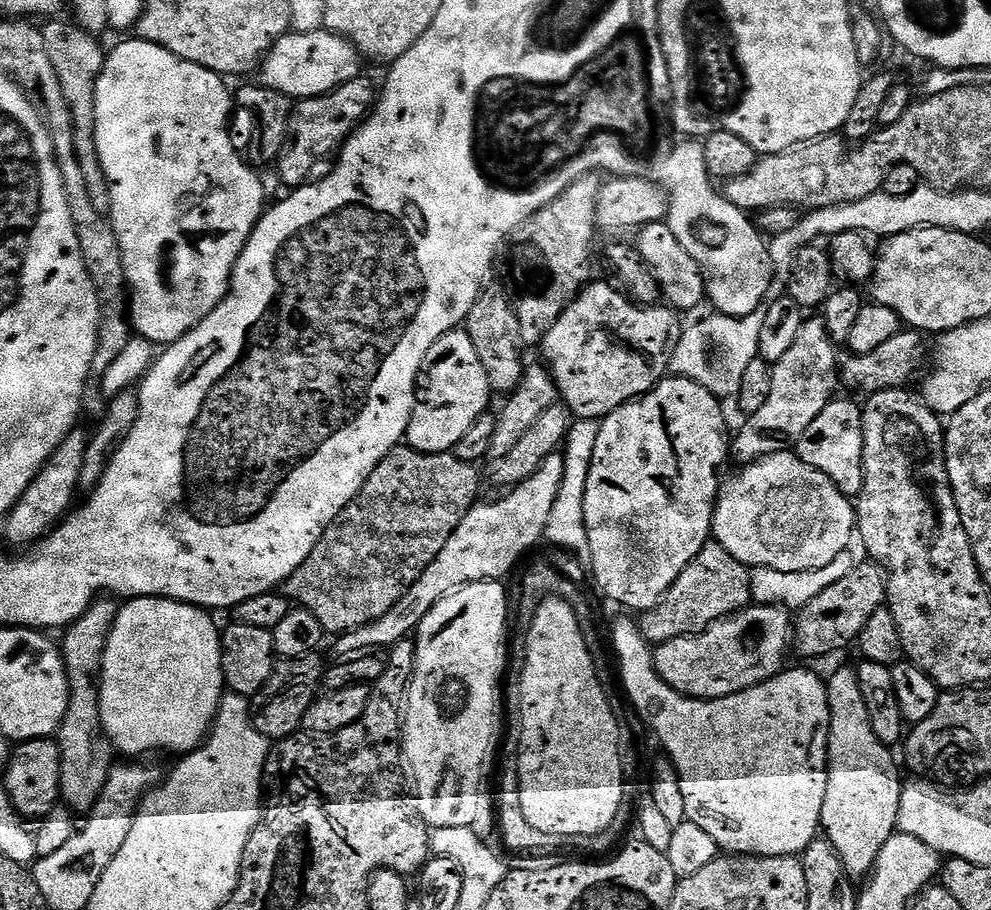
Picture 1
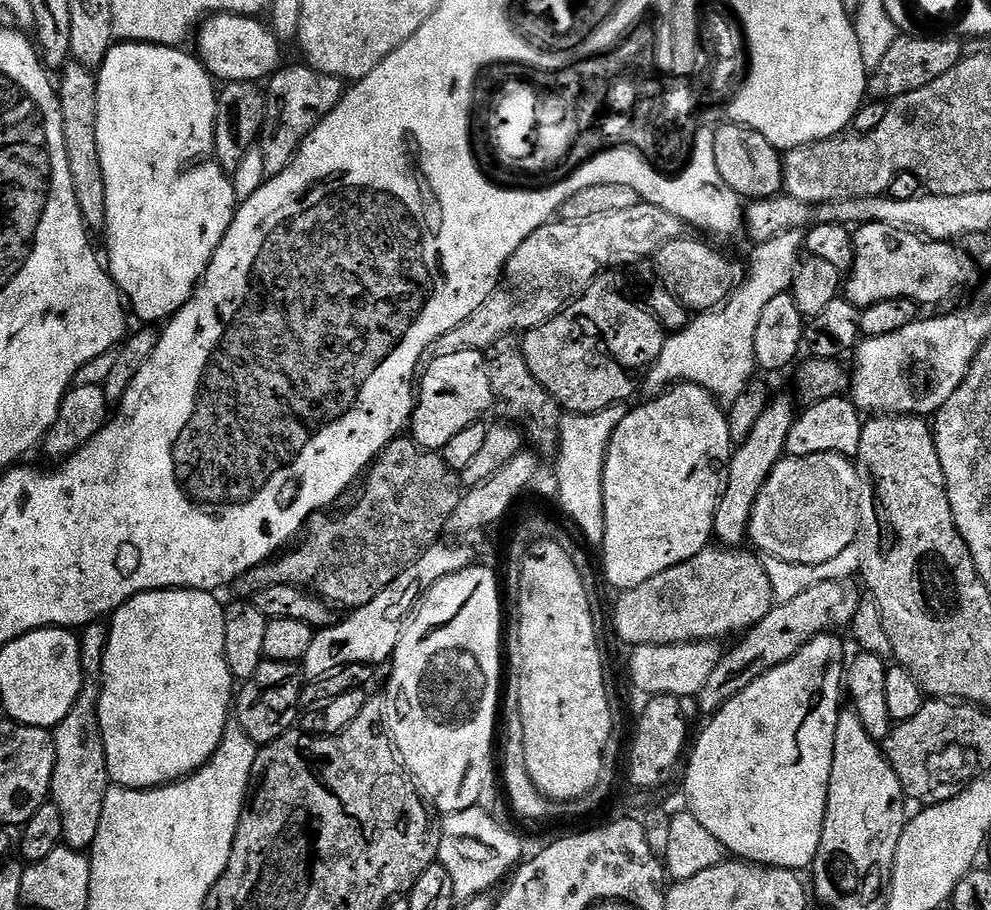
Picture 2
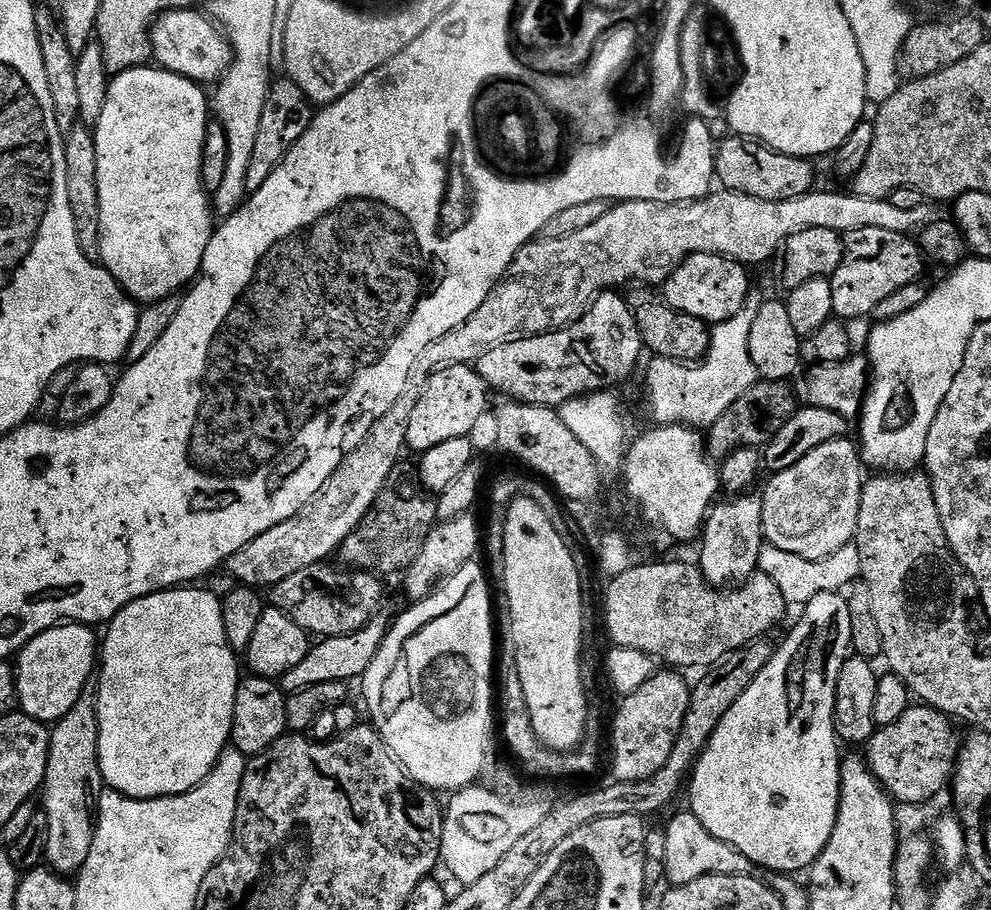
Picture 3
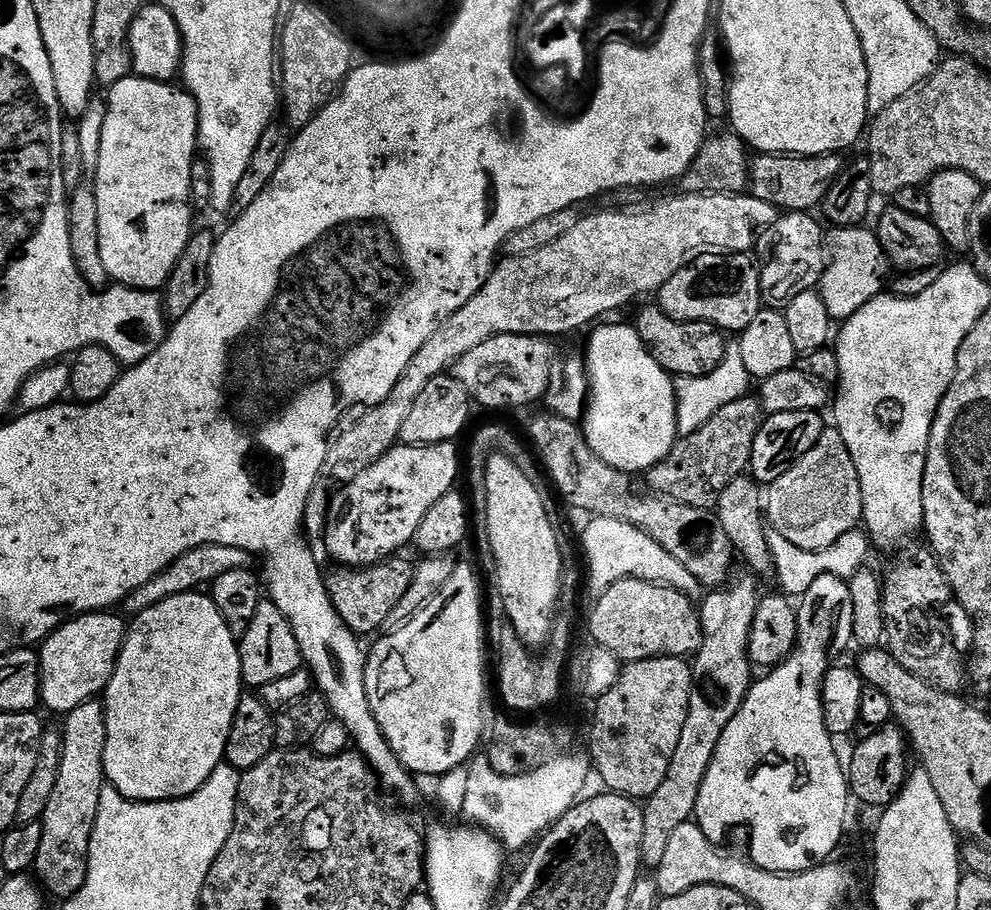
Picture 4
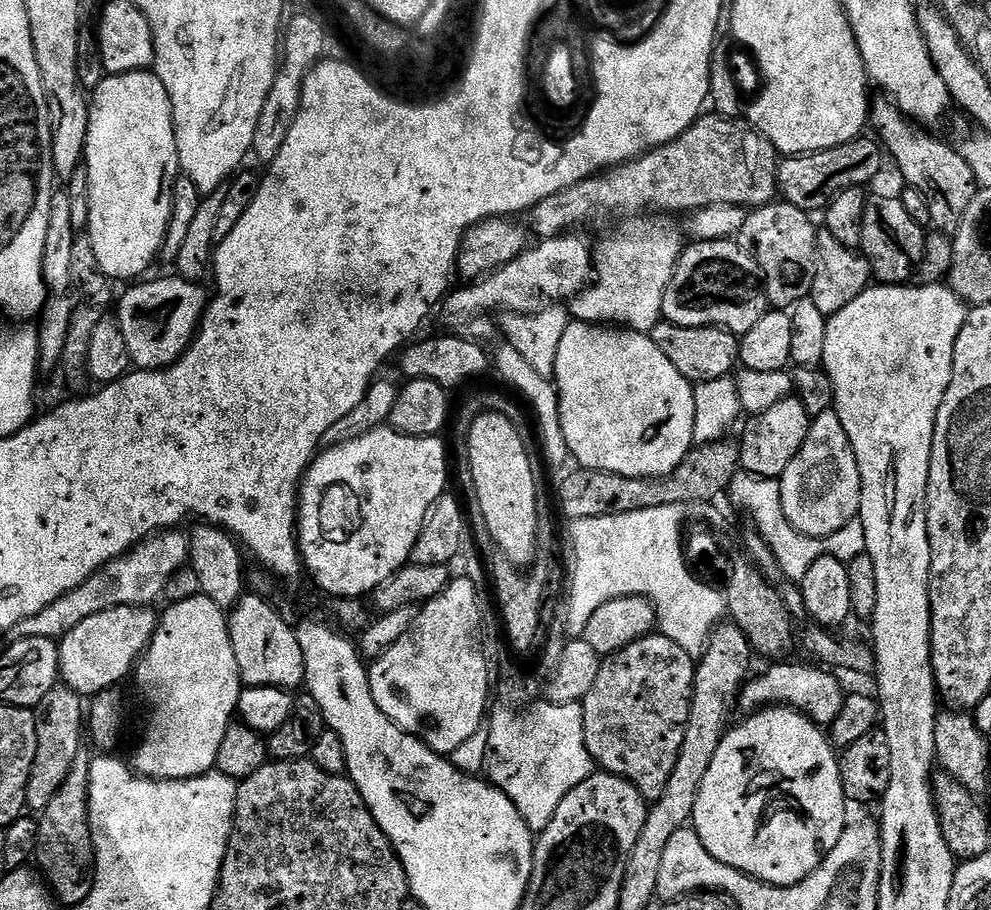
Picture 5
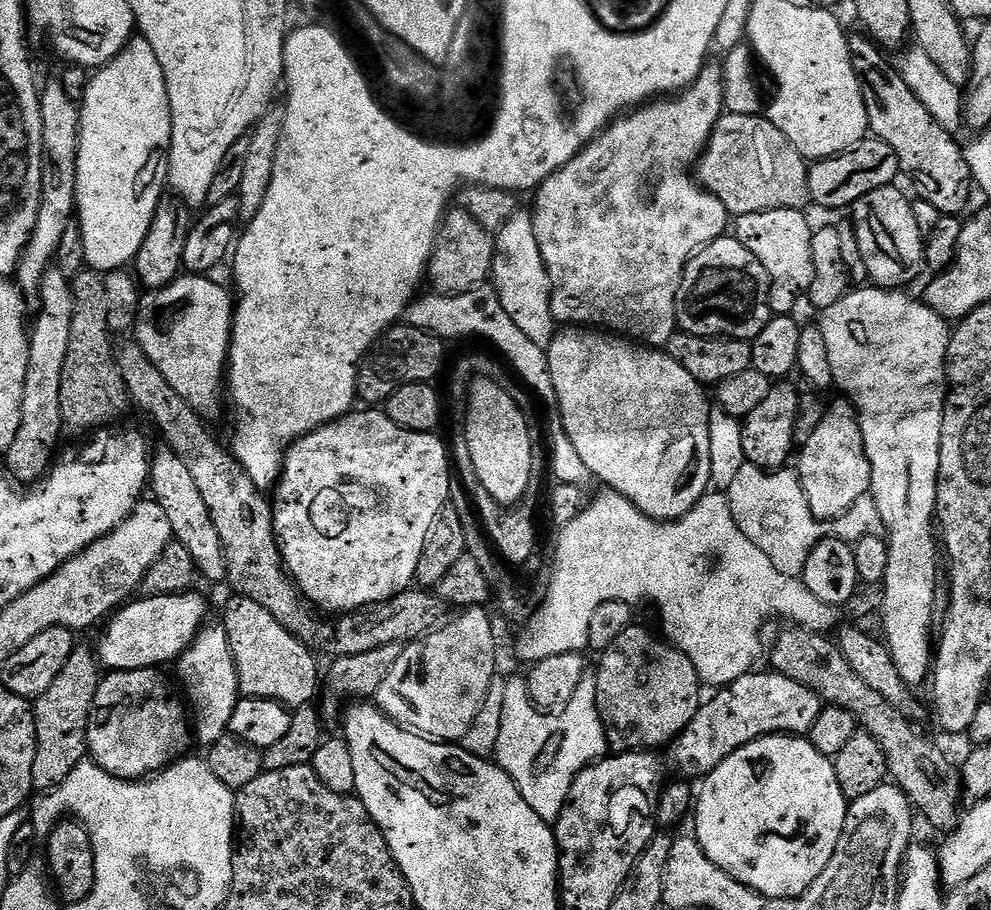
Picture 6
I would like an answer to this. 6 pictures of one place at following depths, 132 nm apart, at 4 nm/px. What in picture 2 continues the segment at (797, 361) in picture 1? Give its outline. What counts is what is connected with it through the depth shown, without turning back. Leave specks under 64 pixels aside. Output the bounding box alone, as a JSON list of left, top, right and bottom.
[712,399,797,546]

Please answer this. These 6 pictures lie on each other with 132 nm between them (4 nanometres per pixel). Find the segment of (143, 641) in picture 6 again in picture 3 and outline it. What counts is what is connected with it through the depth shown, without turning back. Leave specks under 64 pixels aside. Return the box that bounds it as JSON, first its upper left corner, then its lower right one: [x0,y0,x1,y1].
[14,622,98,726]

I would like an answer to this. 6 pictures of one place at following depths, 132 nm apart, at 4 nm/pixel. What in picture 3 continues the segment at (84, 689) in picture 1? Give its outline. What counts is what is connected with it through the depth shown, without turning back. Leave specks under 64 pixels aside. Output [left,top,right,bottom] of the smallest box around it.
[42,690,105,878]

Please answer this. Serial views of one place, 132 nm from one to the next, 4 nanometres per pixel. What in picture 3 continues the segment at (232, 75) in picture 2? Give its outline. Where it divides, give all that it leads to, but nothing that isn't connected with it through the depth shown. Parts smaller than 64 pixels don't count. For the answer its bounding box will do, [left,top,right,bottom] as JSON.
[152,7,232,86]

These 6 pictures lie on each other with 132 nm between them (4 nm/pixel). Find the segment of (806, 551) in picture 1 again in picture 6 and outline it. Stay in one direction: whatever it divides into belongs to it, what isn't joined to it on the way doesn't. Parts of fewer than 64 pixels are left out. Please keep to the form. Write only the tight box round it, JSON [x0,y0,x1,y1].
[798,399,872,522]

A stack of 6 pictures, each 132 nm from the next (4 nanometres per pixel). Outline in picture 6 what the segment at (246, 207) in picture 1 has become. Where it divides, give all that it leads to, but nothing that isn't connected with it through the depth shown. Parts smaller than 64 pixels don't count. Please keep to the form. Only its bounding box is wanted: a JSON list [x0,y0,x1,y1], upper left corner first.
[76,38,172,274]

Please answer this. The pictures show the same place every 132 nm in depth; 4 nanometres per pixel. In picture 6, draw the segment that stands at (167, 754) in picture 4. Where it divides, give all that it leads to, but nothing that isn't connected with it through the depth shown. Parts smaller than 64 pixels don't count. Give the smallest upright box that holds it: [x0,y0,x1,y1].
[178,627,241,746]

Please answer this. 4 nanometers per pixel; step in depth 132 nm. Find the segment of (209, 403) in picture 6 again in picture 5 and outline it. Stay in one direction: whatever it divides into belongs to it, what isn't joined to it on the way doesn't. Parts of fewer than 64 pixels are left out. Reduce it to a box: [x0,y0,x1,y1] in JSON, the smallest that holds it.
[114,274,206,370]

